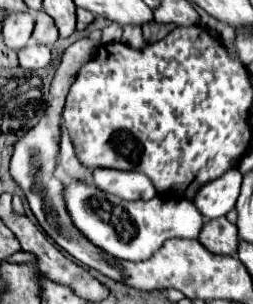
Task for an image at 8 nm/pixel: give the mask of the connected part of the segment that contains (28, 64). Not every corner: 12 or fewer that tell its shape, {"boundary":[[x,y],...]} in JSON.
{"boundary":[[31,43],[19,51],[23,69],[41,69],[51,61],[45,45]]}

